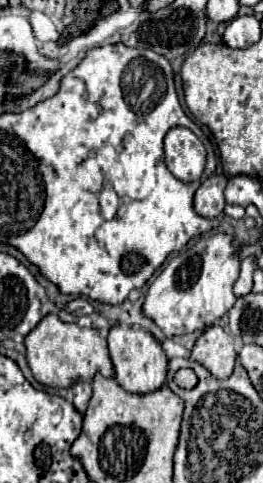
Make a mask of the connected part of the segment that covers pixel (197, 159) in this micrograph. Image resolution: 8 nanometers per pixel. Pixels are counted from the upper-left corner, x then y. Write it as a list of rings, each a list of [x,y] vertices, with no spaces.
[[[175,127],[165,135],[165,163],[177,179],[197,181],[205,169],[205,147],[187,127]]]

